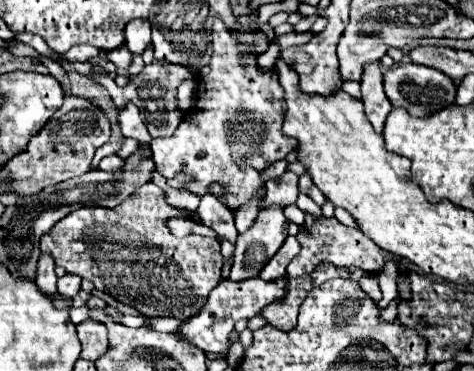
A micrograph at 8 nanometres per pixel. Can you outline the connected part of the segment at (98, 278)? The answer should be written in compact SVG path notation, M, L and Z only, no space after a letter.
M154 183L142 185L136 193L132 193L122 205L116 209L100 209L100 207L84 207L76 213L70 213L62 221L58 221L48 233L40 239L42 253L52 255L54 263L64 267L66 273L78 275L94 283L94 287L102 293L112 295L114 299L134 307L144 317L174 317L188 319L200 313L204 307L208 293L220 283L222 269L222 253L218 239L200 237L198 239L178 239L174 237L166 221L174 215L182 215L182 211L170 207L164 201L164 193Z

